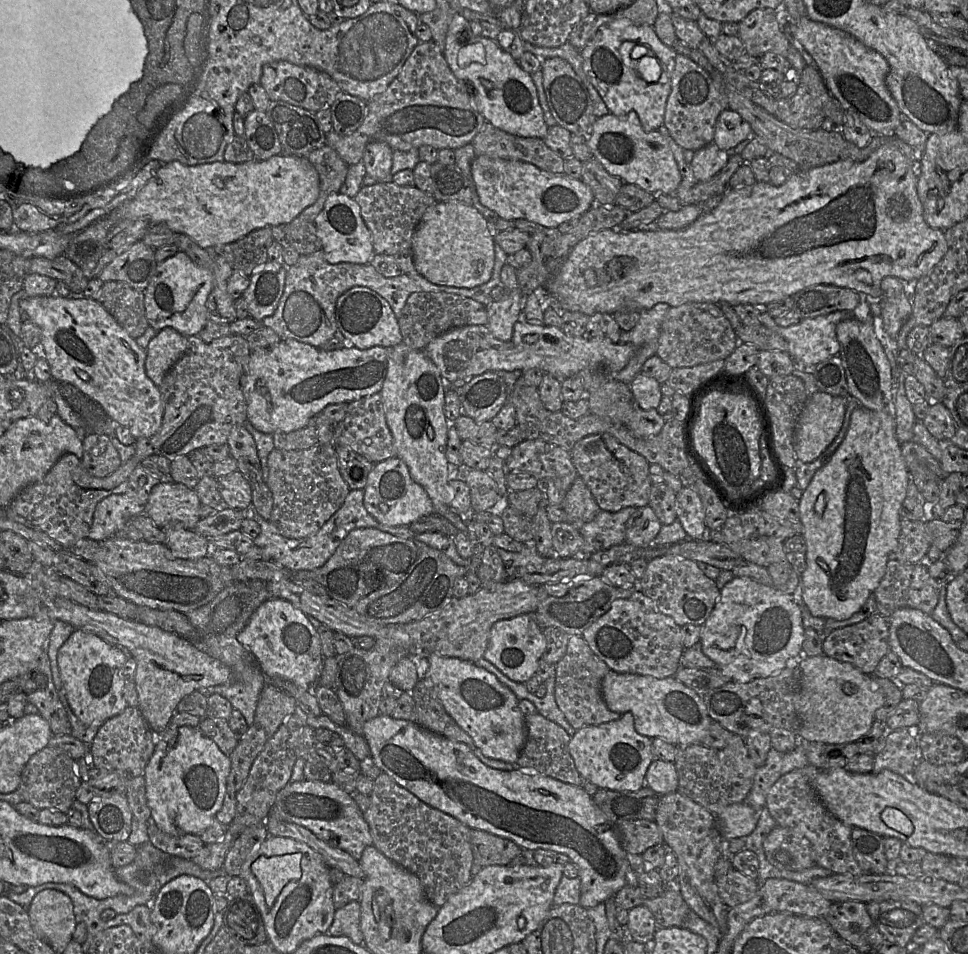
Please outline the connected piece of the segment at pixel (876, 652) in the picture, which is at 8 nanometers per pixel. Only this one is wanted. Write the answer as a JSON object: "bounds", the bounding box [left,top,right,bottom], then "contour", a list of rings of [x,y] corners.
{"bounds":[822,613,890,675],"contour":[[[874,613],[861,622],[833,630],[822,641],[822,653],[838,661],[850,663],[864,674],[873,675],[881,658],[890,651],[888,638],[888,620]]]}

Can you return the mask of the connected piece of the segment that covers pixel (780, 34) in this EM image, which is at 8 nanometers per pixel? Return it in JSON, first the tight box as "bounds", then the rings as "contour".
{"bounds":[738,9,792,58],"contour":[[[756,9],[739,22],[738,37],[744,43],[747,53],[760,58],[773,52],[787,58],[792,45],[789,32],[777,20],[774,11]]]}

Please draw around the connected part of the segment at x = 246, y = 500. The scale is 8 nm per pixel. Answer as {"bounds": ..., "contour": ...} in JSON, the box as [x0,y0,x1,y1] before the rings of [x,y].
{"bounds":[217,470,252,511],"contour":[[[237,470],[217,479],[223,503],[233,509],[247,511],[252,506],[251,487]]]}

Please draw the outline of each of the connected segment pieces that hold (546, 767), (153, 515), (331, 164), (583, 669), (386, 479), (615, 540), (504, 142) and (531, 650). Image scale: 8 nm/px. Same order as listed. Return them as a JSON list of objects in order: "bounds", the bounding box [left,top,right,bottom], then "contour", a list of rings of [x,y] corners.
[{"bounds":[515,713,589,788],"contour":[[[536,713],[525,715],[525,728],[526,740],[515,762],[518,768],[536,771],[581,788],[589,782],[576,769],[568,749],[571,736],[561,726]]]},{"bounds":[145,480,200,530],"contour":[[[163,480],[152,488],[145,513],[159,528],[176,523],[192,530],[200,519],[200,505],[194,489],[172,480]]]},{"bounds":[298,144,349,222],"contour":[[[328,144],[312,151],[307,159],[318,172],[320,194],[316,202],[304,209],[298,217],[313,222],[322,211],[327,196],[339,192],[349,165]]]},{"bounds":[554,635,620,729],"contour":[[[570,635],[564,657],[555,664],[554,696],[558,708],[575,729],[617,720],[620,714],[611,711],[601,694],[601,682],[610,668],[591,650],[580,635]]]},{"bounds":[364,456,435,526],"contour":[[[398,456],[374,464],[364,487],[364,506],[374,518],[388,526],[409,526],[422,516],[435,514],[430,497],[412,479],[408,466]]]},{"bounds":[571,507,636,558],"contour":[[[626,507],[616,512],[601,510],[592,521],[578,525],[583,545],[580,555],[571,558],[588,558],[595,552],[624,543],[627,521],[636,509]]]},{"bounds":[471,122,565,174],"contour":[[[487,122],[471,144],[476,156],[523,161],[553,174],[565,173],[564,159],[540,138],[515,136]]]},{"bounds":[484,613,546,683],"contour":[[[533,613],[521,614],[495,622],[491,627],[484,658],[492,663],[510,680],[525,683],[534,676],[538,661],[546,649],[546,639],[542,627],[538,625]]]}]

